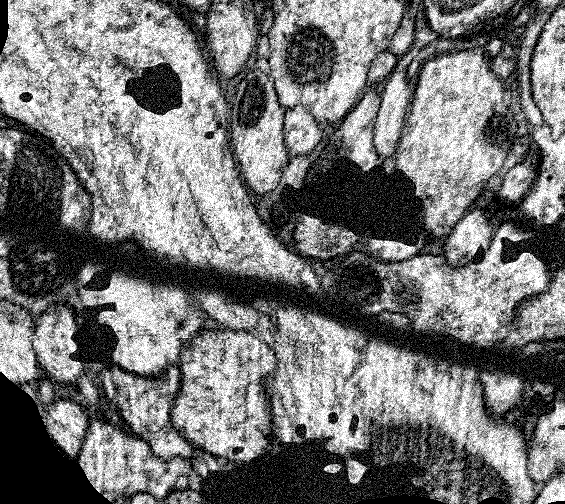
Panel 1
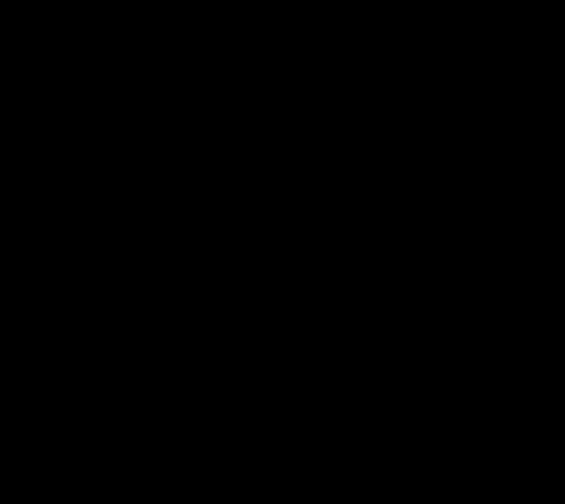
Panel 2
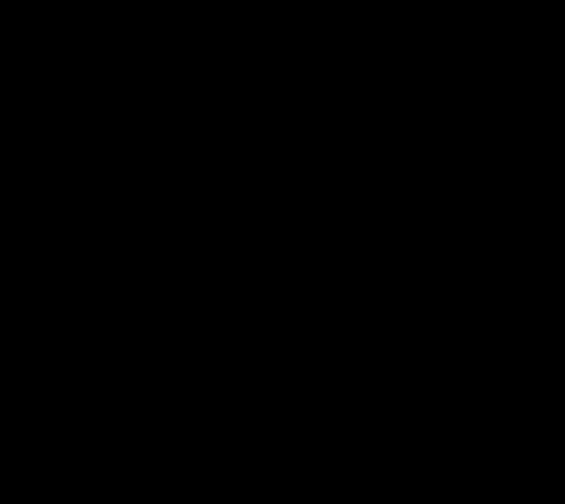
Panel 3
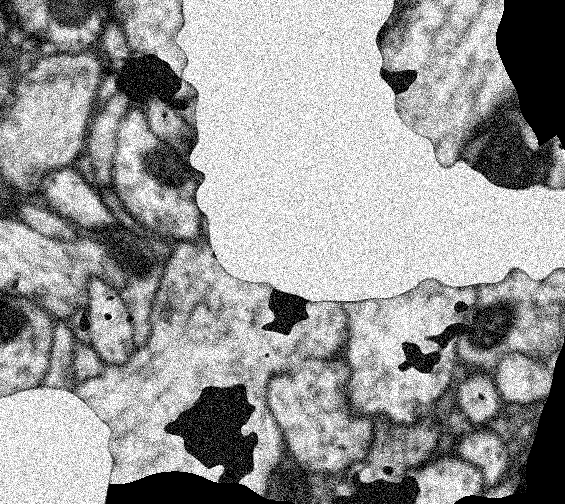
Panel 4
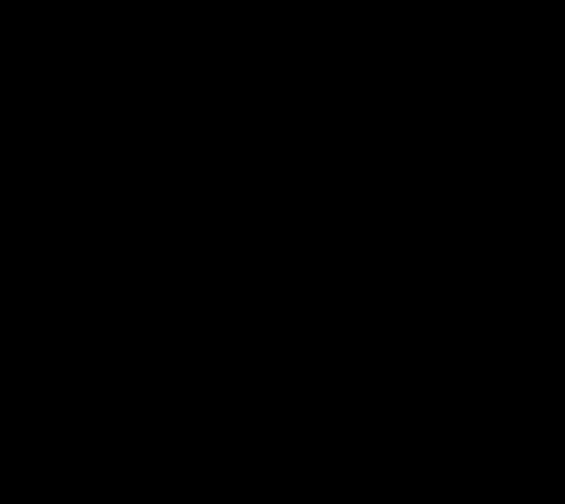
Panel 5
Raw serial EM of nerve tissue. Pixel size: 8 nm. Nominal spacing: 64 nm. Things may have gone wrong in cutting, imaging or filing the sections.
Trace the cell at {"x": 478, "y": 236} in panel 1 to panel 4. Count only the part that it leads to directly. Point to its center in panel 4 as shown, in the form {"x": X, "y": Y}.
{"x": 49, "y": 226}

